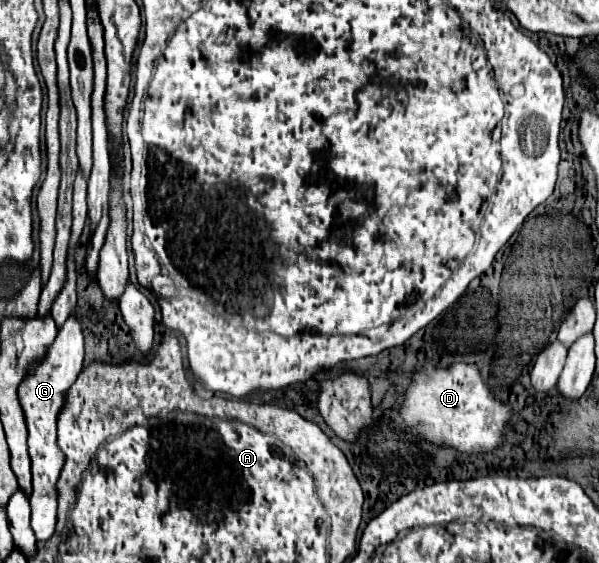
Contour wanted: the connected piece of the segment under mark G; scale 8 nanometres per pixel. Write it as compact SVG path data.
M71 316L59 330L45 358L37 366L31 366L29 376L19 386L19 400L29 428L29 456L33 470L33 494L29 502L31 502L31 528L37 540L49 540L55 532L57 498L59 498L57 478L61 474L61 466L65 464L65 454L61 454L61 448L57 446L57 416L65 404L65 394L69 386L73 386L73 382L77 380L81 368L83 368L83 334L79 320Z

